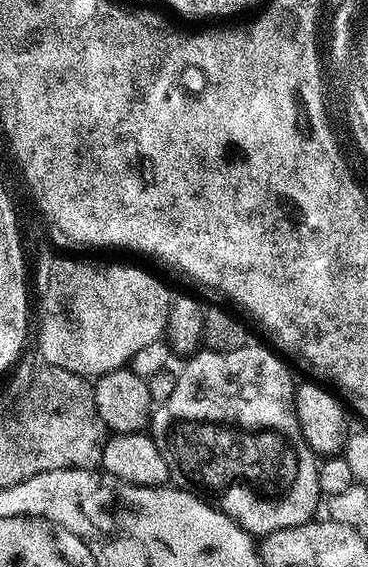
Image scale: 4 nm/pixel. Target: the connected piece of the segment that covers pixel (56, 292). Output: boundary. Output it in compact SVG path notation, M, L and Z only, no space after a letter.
M68 258L65 262L54 264L48 269L49 281L45 284L45 301L41 304L41 346L39 346L39 356L49 356L49 360L54 363L55 368L62 368L86 378L96 378L116 368L126 367L132 356L138 350L143 350L143 346L151 346L151 342L164 337L171 293L169 294L168 290L165 289L163 281L156 280L151 273L144 272L141 268L128 268L125 264L109 264L106 268L96 268L93 264L76 264L74 260Z

